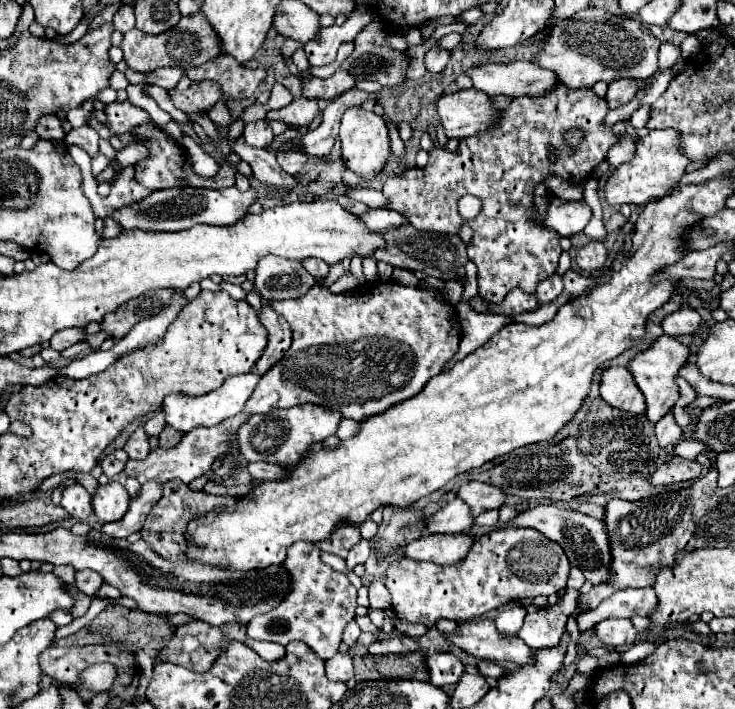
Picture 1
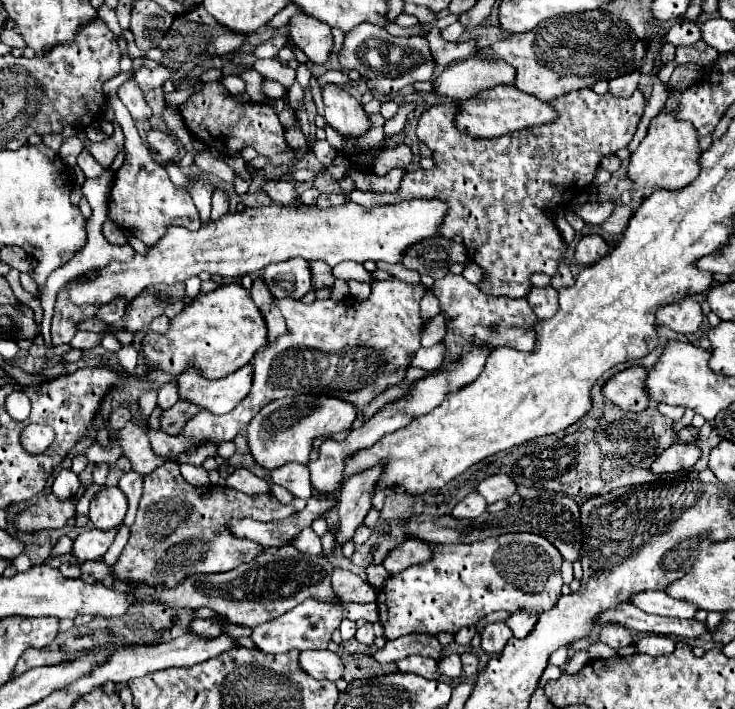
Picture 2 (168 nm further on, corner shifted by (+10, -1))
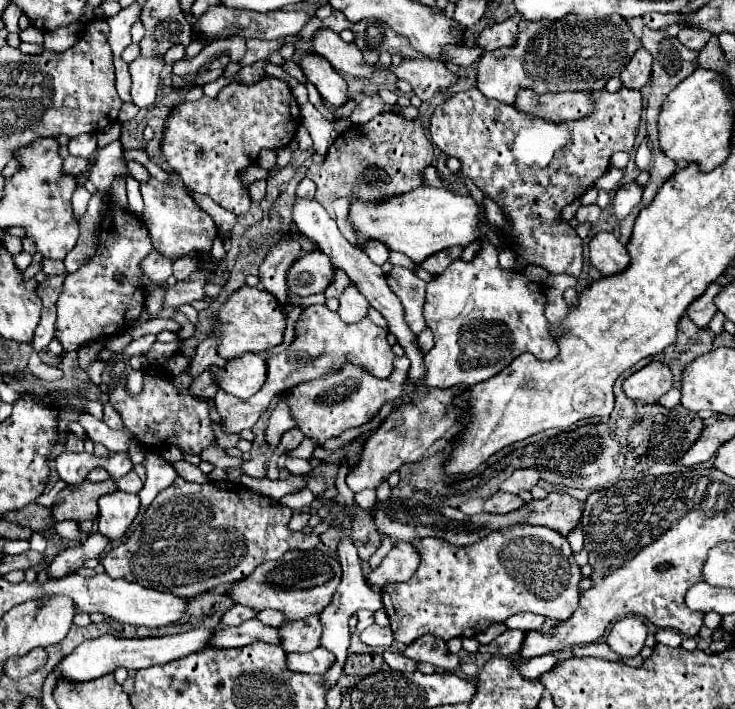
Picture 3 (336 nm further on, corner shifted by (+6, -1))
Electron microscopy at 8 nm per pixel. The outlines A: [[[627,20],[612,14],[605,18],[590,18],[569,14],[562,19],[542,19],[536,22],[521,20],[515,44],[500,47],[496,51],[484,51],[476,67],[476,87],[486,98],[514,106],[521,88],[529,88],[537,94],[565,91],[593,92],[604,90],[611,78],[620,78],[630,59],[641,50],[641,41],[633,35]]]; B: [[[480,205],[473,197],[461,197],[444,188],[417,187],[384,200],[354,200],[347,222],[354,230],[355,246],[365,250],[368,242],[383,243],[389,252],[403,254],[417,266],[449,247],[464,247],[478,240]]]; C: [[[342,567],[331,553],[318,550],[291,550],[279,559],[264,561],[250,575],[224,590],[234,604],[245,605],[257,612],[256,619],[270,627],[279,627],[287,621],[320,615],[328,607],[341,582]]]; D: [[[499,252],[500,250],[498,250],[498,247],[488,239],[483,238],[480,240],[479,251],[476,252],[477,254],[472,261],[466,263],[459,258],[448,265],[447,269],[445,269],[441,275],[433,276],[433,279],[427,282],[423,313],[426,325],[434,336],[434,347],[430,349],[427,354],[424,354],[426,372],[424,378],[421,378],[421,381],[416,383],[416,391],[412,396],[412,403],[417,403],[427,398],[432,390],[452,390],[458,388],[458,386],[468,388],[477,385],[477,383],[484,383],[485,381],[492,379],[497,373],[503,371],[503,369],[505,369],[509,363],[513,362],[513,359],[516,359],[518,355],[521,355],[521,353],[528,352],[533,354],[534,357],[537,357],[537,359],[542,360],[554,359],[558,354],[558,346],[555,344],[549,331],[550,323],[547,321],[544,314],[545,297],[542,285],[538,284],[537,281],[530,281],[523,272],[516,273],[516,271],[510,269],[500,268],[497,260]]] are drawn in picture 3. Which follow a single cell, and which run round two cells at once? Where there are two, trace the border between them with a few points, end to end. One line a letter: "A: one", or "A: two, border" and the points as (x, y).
A: one
B: one
C: two, border (257, 612), (265, 608), (274, 608), (288, 620)
D: one

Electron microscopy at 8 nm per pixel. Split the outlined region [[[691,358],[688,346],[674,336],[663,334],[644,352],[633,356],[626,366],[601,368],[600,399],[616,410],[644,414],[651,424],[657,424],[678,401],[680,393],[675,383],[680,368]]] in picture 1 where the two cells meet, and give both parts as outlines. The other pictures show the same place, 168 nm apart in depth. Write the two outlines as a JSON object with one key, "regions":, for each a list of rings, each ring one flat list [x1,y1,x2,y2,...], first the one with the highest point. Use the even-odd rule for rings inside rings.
{"regions":[[[663,334,655,339,647,350,633,356,626,365,627,370,635,380,635,384,643,393,646,403,644,416,651,424,657,424,678,401,680,393,675,380,680,368,687,363,688,358,691,358,691,355,687,345,682,344,674,336]],[[626,366,601,368,600,399,616,410,641,415,646,411,643,393]]]}

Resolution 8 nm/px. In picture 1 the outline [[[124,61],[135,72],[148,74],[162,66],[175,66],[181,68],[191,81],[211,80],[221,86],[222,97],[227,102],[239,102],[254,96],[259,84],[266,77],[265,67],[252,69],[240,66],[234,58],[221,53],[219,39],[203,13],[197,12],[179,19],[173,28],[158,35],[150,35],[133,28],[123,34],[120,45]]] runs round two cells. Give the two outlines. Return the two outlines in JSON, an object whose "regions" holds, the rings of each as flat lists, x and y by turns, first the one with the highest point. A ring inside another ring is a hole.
{"regions":[[[200,12,182,17,176,26,158,35,150,35,133,28,123,34,120,48,127,66,141,74,148,74,162,66,175,66,186,71,188,68,201,66,221,53,215,31]],[[220,53,216,58,208,60,201,64,188,68,184,71,185,75,191,81,211,80,221,86,222,97,227,102,239,102,254,96,259,84,266,77,265,67,252,69,240,66,234,58]]]}

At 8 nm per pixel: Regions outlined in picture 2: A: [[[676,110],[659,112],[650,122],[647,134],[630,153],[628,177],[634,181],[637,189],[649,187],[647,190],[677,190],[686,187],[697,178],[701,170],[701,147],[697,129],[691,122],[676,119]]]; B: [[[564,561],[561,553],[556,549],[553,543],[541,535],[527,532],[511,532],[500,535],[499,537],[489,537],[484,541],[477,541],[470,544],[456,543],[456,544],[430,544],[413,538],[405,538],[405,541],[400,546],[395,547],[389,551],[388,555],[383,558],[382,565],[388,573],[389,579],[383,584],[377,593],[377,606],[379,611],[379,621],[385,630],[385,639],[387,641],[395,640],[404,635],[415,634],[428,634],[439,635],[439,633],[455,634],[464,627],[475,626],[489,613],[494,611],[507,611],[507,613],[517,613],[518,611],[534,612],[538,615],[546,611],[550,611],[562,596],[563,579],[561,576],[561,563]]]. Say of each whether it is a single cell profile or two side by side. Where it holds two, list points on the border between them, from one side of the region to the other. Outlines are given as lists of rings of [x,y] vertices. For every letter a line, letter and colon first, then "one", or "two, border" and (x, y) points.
A: one
B: two, border (431, 546), (432, 554), (427, 560), (408, 566), (390, 575)

